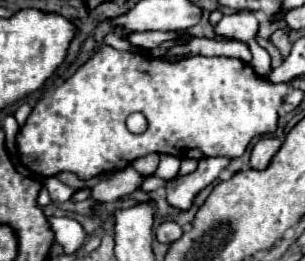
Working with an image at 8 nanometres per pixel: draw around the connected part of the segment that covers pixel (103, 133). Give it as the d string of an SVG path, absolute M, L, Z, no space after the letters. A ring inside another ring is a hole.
M102 45L96 49L94 57L86 61L70 79L66 79L50 97L36 103L16 139L18 159L38 177L52 177L60 171L72 171L78 177L88 179L106 171L120 171L134 159L148 153L168 153L180 159L204 159L218 155L240 157L254 137L276 129L278 109L288 91L288 83L272 85L240 59L188 57L172 63L152 59L146 51L142 55L124 53ZM134 111L148 117L148 129L142 135L132 135L126 127L126 117Z

